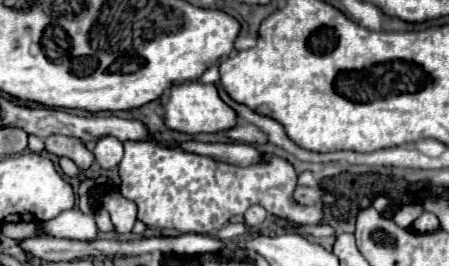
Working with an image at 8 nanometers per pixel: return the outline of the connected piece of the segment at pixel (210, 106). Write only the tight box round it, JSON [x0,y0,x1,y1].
[163,83,237,133]

